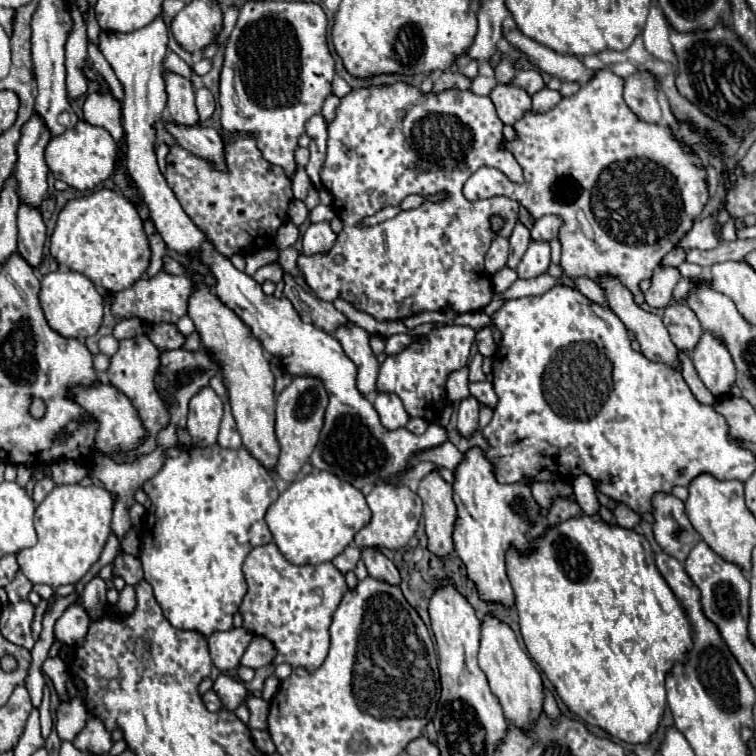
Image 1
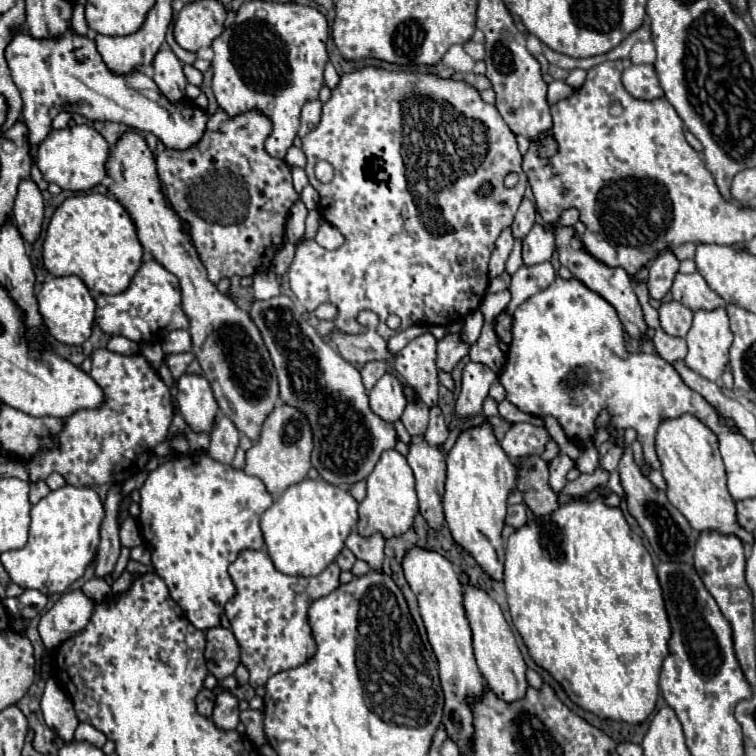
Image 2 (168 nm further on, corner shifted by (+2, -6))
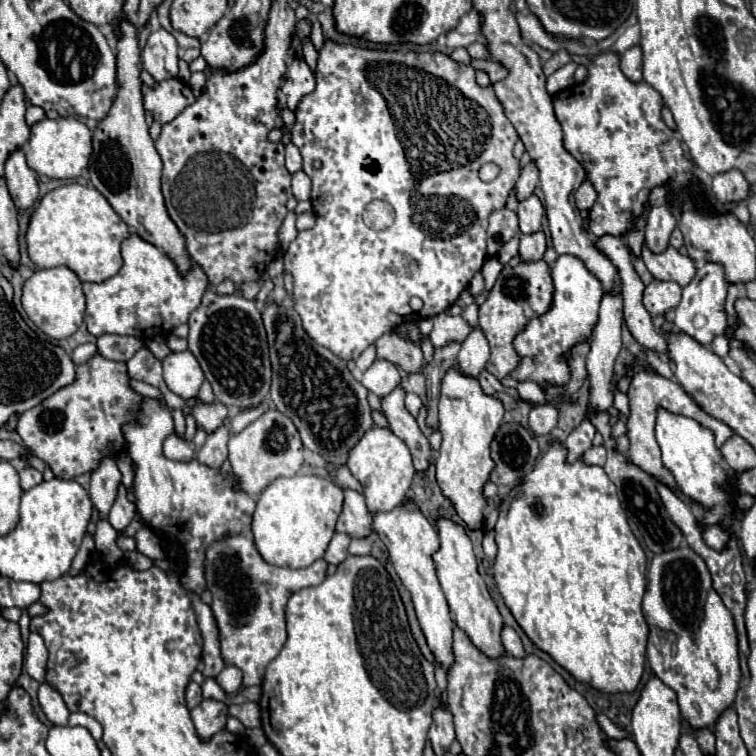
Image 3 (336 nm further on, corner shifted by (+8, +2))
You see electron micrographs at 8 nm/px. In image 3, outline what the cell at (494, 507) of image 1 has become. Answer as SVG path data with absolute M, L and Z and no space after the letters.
M457 366L447 370L439 396L439 432L443 434L443 444L439 454L435 454L437 482L443 494L453 500L457 514L469 528L481 528L483 524L485 498L481 490L489 480L489 470L493 470L493 460L489 458L489 442L499 430L501 420L503 404L499 398L485 394L479 380L463 374Z

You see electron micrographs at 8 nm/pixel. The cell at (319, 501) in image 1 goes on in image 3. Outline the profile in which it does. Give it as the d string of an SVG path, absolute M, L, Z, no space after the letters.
M297 474L273 480L259 496L253 512L253 538L265 562L275 566L305 568L319 560L335 534L335 522L343 506L343 488L315 474Z

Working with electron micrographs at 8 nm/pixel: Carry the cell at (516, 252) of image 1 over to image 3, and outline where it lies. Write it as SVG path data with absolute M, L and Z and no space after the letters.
M531 160L527 166L521 168L521 176L517 180L517 198L527 198L529 194L535 192L535 186L539 184L539 170L535 162Z

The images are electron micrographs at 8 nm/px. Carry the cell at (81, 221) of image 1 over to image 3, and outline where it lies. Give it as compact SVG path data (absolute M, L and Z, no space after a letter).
M77 182L45 194L33 210L25 234L27 252L37 268L71 268L83 282L103 282L121 268L121 242L129 236L127 224L95 190Z

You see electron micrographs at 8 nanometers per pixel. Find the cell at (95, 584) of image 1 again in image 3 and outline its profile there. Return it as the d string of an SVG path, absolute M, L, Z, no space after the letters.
M107 454L101 458L99 466L91 472L91 488L89 488L91 502L101 518L107 518L111 504L117 496L119 484L121 484L121 472L115 464L115 458Z

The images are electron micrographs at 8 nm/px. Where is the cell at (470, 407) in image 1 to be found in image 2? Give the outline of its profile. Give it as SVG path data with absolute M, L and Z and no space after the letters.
M469 362L463 368L463 386L455 406L455 414L459 420L467 420L481 412L483 400L487 398L489 386L495 382L495 378L497 374L491 368L477 362Z

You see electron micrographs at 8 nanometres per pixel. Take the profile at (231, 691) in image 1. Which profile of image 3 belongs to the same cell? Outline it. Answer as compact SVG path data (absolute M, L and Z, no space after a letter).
M203 700L197 708L191 710L191 720L195 724L197 736L201 740L209 740L213 734L225 728L227 706L217 700Z

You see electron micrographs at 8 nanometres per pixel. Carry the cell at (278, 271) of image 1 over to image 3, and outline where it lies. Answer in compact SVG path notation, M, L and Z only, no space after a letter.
M289 212L287 218L285 218L285 222L283 222L283 226L281 226L281 230L279 230L279 246L281 248L285 248L293 238L297 238L299 230L295 228L295 218L297 218L297 214Z

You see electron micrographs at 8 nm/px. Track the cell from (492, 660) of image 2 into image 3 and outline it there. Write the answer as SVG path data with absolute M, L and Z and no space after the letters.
M439 516L437 518L437 530L439 530L439 548L433 552L433 564L437 570L439 584L445 592L445 598L451 608L451 618L457 618L457 624L485 650L485 654L501 654L503 644L501 644L501 626L503 618L493 602L493 598L487 592L487 586L477 570L477 560L473 554L473 544L465 532L463 526L455 524L451 518Z

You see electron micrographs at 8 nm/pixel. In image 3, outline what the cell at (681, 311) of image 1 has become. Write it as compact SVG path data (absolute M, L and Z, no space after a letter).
M653 280L651 284L645 286L643 292L643 304L651 316L657 314L667 314L677 306L681 300L681 286L673 280Z

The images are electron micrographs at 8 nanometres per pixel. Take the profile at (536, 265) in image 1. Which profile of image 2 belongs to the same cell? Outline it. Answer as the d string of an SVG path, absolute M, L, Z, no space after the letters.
M535 224L533 230L523 240L523 264L535 266L541 262L549 262L555 250L555 234L551 230L543 230L541 224Z

